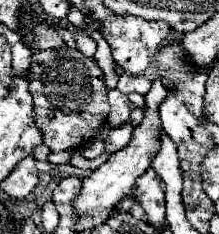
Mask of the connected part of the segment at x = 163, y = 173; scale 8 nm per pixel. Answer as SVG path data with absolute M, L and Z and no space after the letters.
M163 132L161 138L163 138L161 152L153 160L151 168L165 182L165 200L167 200L167 206L183 206L183 200L181 200L181 184L183 184L183 178L181 178L177 150L175 150L175 144L167 138L165 132Z

